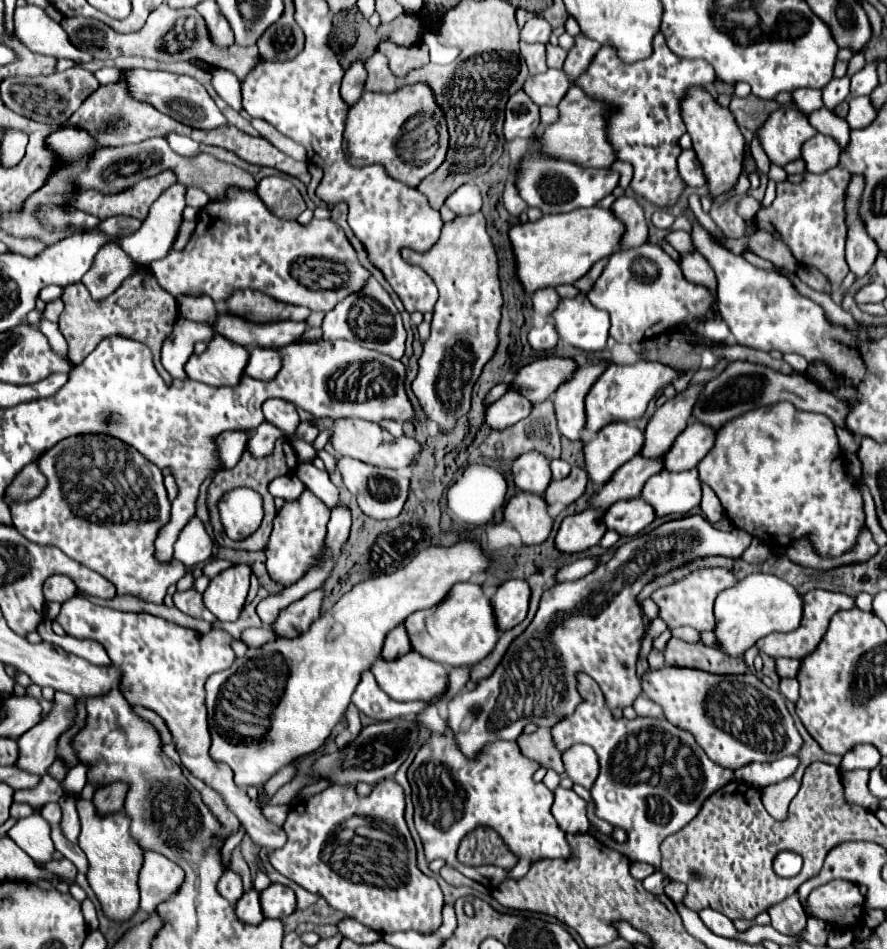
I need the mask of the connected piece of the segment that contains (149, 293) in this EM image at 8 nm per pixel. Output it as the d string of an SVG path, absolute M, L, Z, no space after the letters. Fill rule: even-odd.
M140 267L132 276L125 279L118 287L118 291L114 291L110 297L106 297L100 303L96 303L90 297L88 289L82 283L68 285L64 293L64 311L60 315L60 333L68 343L68 359L74 365L80 365L94 351L94 347L100 343L100 337L104 335L120 333L124 337L142 341L150 347L154 355L154 367L164 379L164 383L172 385L172 377L160 363L160 347L162 341L172 333L172 325L176 317L178 317L176 297L170 295L168 291L162 291L154 273L148 267Z

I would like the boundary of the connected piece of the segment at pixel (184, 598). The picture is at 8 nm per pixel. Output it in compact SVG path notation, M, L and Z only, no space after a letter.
M188 589L188 591L182 591L182 593L174 593L174 605L190 615L190 617L196 617L196 619L204 619L208 623L216 623L216 617L204 607L202 603L202 595L196 593L194 589Z

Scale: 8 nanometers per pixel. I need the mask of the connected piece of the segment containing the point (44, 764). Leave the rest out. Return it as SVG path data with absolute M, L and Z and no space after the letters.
M54 693L54 701L56 701L56 709L52 709L52 713L44 721L28 729L18 739L20 753L16 767L26 773L44 775L48 771L48 767L56 759L54 747L58 735L72 725L72 717L74 717L72 705L76 697L68 697L68 693Z

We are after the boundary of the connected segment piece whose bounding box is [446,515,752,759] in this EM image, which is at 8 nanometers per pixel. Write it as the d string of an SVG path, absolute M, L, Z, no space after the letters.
M702 515L680 517L626 541L608 563L598 565L582 579L544 591L532 623L512 641L494 675L478 681L474 691L456 695L448 703L446 727L452 731L464 757L476 759L488 743L516 739L528 723L552 727L560 717L572 713L580 701L576 693L576 671L584 671L596 679L610 709L632 705L642 693L636 677L638 649L644 639L644 613L638 603L638 593L656 577L694 559L716 555L740 559L750 539L742 529L714 529Z

